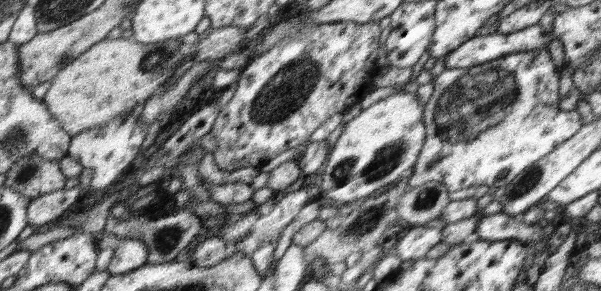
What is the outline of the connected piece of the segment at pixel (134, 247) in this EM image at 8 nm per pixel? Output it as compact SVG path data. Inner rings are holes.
M121 237L120 244L113 249L112 260L106 270L110 275L122 275L136 270L146 264L149 259L149 251L146 243L140 238Z

